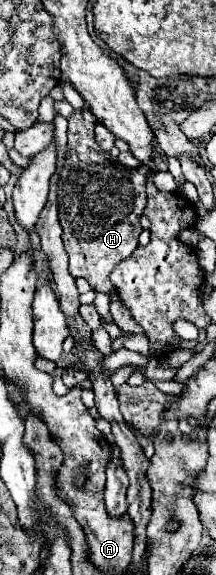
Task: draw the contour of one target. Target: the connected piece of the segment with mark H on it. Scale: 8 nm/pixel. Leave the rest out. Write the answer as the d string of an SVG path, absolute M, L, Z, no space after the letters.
M89 109L75 111L69 117L69 151L59 187L59 221L63 227L63 243L69 255L69 273L83 277L91 287L107 297L117 289L109 275L113 267L137 249L141 235L139 219L145 209L145 175L139 169L121 165L109 153L99 151L95 141L95 117Z

